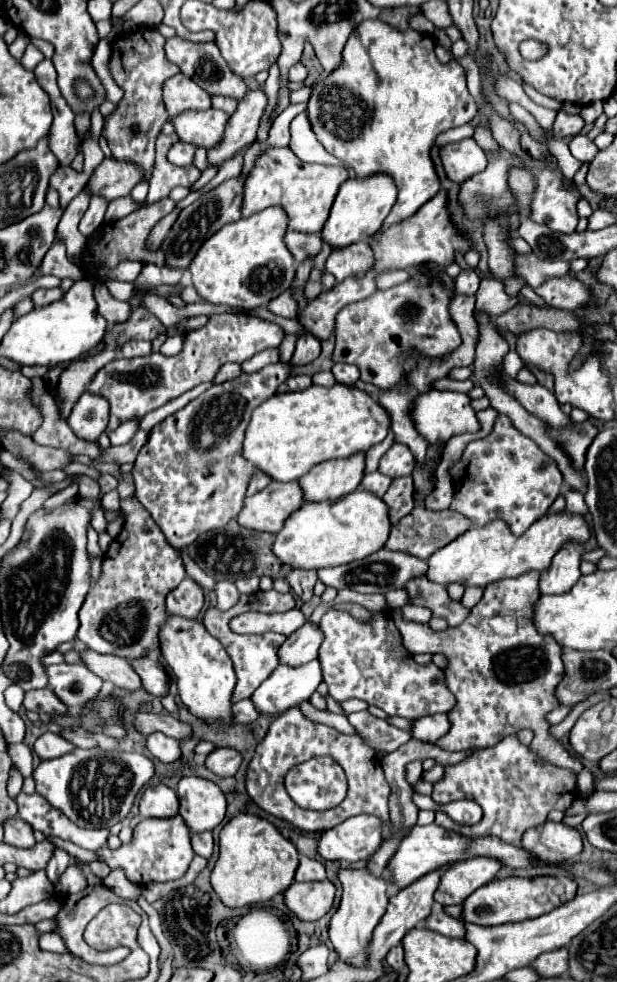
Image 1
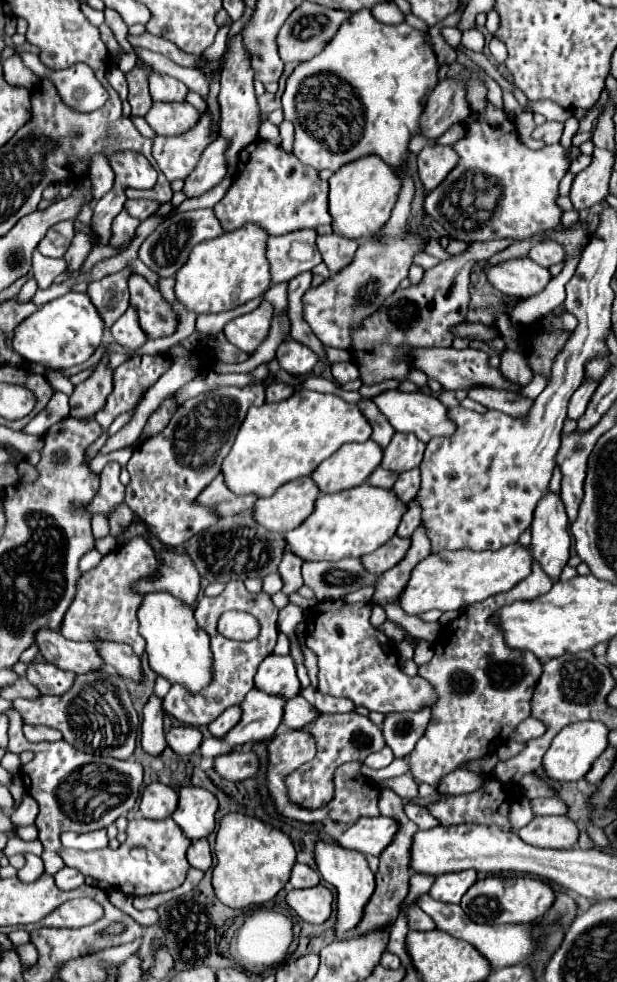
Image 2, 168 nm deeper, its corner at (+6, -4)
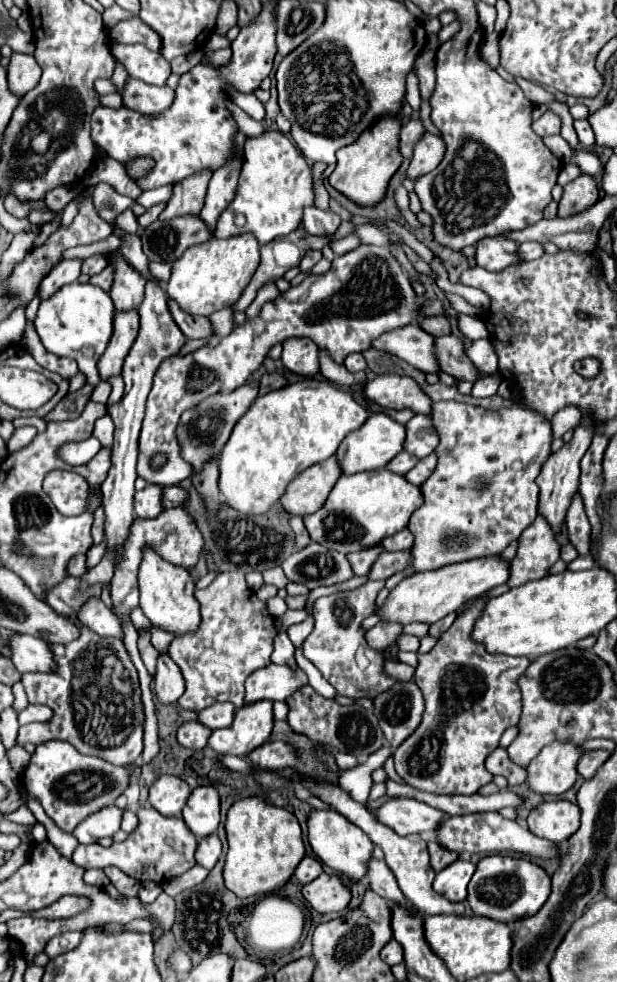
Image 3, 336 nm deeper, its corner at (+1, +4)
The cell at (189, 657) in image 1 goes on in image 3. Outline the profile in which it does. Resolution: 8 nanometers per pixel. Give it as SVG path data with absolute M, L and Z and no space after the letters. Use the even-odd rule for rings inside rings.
M152 547L142 549L142 561L138 567L140 609L152 621L152 625L166 629L172 635L194 631L200 625L200 611L194 599L194 579L184 567L172 565L162 559Z

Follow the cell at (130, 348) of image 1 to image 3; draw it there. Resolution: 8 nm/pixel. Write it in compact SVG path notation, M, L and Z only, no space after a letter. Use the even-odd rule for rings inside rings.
M114 251L110 255L110 265L114 267L114 285L110 289L110 297L116 305L116 311L130 311L132 307L140 307L140 299L144 299L144 283L146 279L136 273L132 265Z

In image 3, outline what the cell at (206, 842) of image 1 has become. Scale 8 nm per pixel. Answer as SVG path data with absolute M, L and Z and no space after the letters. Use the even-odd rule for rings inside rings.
M208 835L208 839L202 839L196 849L196 863L202 865L204 869L212 869L222 855L222 841L218 835Z

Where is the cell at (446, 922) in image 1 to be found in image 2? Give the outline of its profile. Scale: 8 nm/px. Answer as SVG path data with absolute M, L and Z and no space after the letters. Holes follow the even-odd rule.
M415 905L407 909L407 915L409 915L409 929L411 931L433 931L437 927L435 921Z

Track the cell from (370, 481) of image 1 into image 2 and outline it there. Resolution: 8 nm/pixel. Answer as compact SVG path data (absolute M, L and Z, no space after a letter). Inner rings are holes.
M377 467L377 469L371 473L371 477L369 477L369 481L367 481L367 483L369 483L369 485L373 485L373 487L391 489L391 487L393 487L393 483L395 483L395 479L397 479L397 473Z

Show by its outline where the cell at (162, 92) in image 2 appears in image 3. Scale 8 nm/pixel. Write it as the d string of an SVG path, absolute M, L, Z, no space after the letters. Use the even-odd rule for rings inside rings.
M112 43L110 51L112 57L124 65L130 77L142 79L150 85L166 85L166 79L170 77L170 63L164 61L160 53L148 51L144 45L122 43Z

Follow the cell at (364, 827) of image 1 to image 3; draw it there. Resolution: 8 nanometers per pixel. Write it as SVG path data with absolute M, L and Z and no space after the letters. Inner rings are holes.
M396 797L386 801L378 811L380 823L392 827L398 835L420 834L424 839L432 840L432 832L448 817L444 811L434 809L422 801L410 797Z

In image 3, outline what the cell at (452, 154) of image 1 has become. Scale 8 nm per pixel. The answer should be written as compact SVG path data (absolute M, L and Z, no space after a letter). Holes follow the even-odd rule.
M424 133L420 141L414 145L414 155L408 167L408 177L418 179L420 175L426 175L428 171L436 169L440 159L444 157L444 141L438 135Z

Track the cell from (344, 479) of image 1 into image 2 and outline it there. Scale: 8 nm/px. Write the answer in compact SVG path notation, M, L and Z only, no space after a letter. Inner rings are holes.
M371 439L367 443L347 443L335 455L331 455L323 463L319 463L319 467L311 473L311 479L315 481L315 485L319 487L321 493L339 493L345 489L353 489L353 487L365 483L367 477L371 475L371 471L377 469L377 465L381 463L381 453L383 453L381 447L377 443L373 443Z

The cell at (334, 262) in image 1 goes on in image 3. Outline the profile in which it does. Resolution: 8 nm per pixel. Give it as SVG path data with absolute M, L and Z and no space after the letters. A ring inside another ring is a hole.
M312 205L312 207L304 207L302 225L310 235L332 235L340 225L340 217L330 209L324 211Z

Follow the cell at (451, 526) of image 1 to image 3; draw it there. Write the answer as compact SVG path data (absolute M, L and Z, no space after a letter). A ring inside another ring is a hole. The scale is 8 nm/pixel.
M370 547L370 549L364 549L364 551L358 551L358 553L350 553L346 555L350 565L352 565L352 571L354 575L368 575L370 571L370 565L374 563L376 555L380 553L382 547Z

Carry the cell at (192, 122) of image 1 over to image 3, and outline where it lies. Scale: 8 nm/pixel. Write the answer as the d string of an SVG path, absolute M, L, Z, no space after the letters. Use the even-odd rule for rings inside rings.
M128 77L124 87L120 89L120 95L124 107L132 107L134 111L154 115L154 111L164 111L164 107L172 103L174 91L170 87L156 87L142 83L140 79Z

